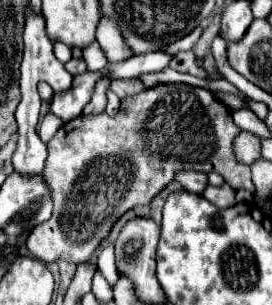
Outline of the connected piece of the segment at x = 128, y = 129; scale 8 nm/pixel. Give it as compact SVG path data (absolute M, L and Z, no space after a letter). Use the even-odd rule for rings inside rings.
M155 84L141 88L121 100L121 108L115 116L101 112L77 116L75 120L63 124L47 144L49 156L43 170L43 176L53 192L53 216L29 234L29 254L43 262L57 262L63 258L79 264L81 260L89 260L101 242L107 240L113 224L125 212L139 206L149 206L151 200L175 180L179 170L197 170L205 174L217 172L233 190L245 188L255 194L249 166L239 164L231 150L231 142L237 132L239 126L233 122L229 108L225 108L225 104L219 102L209 90L189 84Z

